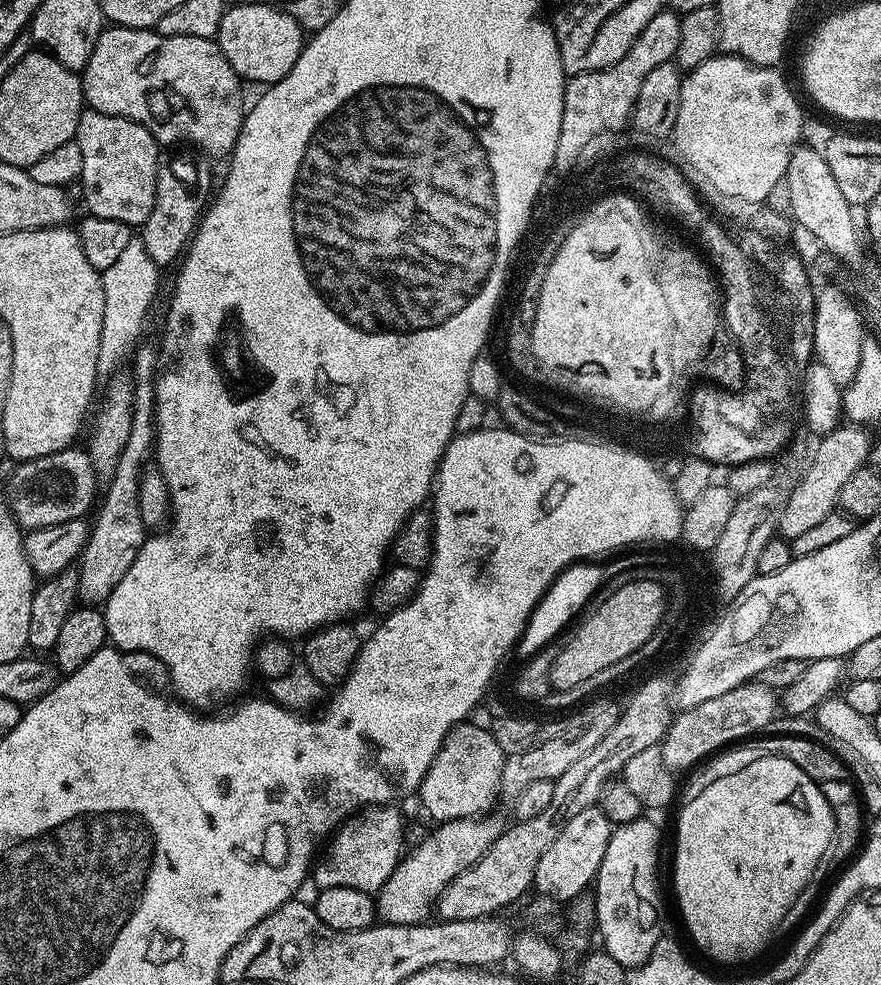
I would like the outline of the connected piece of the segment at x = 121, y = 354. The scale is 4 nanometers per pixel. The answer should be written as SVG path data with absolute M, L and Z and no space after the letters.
M134 238L110 267L102 273L104 281L104 313L102 314L102 342L98 346L98 373L101 377L116 372L133 355L144 319L152 308L152 299L160 288L161 265L150 258L143 239Z

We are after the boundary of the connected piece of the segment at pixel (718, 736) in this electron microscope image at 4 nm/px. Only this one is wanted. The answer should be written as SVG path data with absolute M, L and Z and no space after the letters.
M749 682L738 685L726 694L718 694L718 698L712 698L710 702L681 711L680 717L669 723L668 733L662 741L666 764L673 770L688 770L733 742L743 742L763 733L767 729L764 727L775 718L776 708L778 712L778 696L773 689L767 684Z

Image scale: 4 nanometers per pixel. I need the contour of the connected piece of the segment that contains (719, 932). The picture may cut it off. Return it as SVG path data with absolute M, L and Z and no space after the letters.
M762 758L751 766L745 766L738 770L738 774L730 774L726 778L718 778L698 794L698 798L687 801L683 805L680 817L676 820L676 869L672 872L672 884L676 887L676 904L680 907L680 916L684 919L684 924L688 927L688 932L692 935L692 940L709 956L712 960L717 960L720 964L740 964L743 960L752 960L768 942L773 939L773 934L768 931L767 926L773 922L783 925L784 919L780 917L782 906L794 894L799 884L804 884L800 878L806 870L817 869L818 862L828 852L828 847L833 847L834 841L832 831L834 830L834 820L832 811L826 806L826 800L822 798L822 790L816 781L811 780L794 762L786 762L786 758Z

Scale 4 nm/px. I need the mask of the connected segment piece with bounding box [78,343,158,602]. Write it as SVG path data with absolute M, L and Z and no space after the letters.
M143 344L135 349L134 359L131 361L132 376L136 379L136 385L132 388L132 396L130 395L131 420L128 423L128 436L122 445L116 468L107 481L108 493L105 496L103 493L99 501L98 511L95 513L96 524L94 520L88 535L88 545L84 547L78 561L79 595L83 599L85 596L88 599L85 601L88 602L107 601L114 586L134 562L137 550L146 542L146 529L140 509L140 484L149 467L148 459L153 459L154 449L157 447L157 396L154 381L157 379L158 371L156 372L155 346Z

